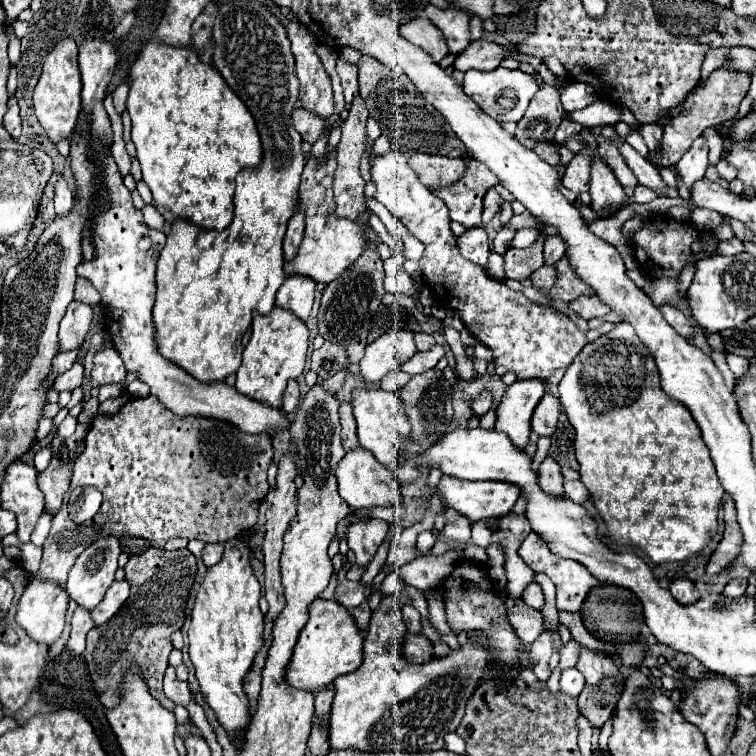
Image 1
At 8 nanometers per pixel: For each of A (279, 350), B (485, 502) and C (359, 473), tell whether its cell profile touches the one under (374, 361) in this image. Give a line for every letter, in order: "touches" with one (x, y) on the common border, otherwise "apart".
A: apart
B: apart
C: apart

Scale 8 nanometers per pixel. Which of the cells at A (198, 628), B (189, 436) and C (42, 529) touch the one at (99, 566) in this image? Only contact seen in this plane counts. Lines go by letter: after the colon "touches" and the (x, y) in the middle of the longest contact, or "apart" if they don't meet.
A: apart
B: touches (85, 549)
C: apart

